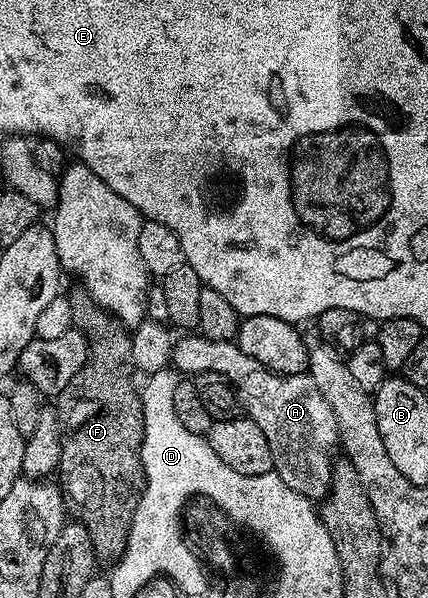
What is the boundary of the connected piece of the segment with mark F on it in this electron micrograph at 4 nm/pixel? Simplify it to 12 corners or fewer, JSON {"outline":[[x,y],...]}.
{"outline":[[67,297],[88,362],[58,396],[58,485],[97,559],[126,548],[146,481],[132,335]]}

